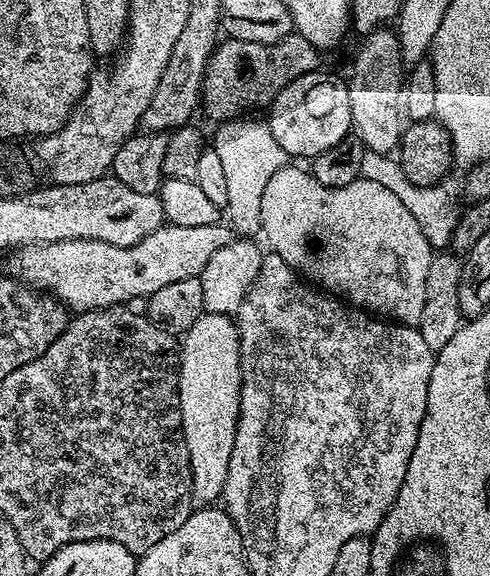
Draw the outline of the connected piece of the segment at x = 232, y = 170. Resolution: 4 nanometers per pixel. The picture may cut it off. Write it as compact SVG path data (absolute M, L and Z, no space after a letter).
M233 119L217 124L214 147L226 174L227 220L237 234L256 235L252 233L259 234L262 230L262 194L266 192L266 183L270 183L274 171L286 164L286 154L267 123L244 120Z

